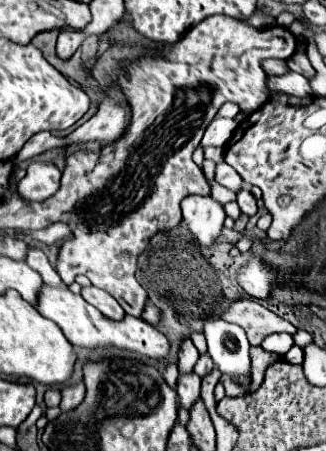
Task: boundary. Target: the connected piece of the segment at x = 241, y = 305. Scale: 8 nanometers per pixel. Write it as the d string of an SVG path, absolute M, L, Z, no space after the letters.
M237 299L221 317L225 321L241 325L245 329L251 345L261 345L261 341L271 333L295 335L295 331L297 331L289 321L281 319L279 315L265 309L263 305L259 305L253 299Z

